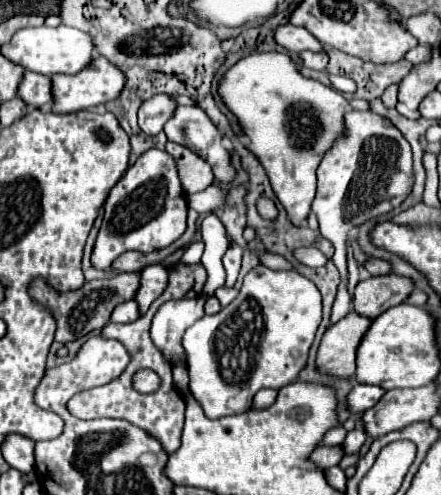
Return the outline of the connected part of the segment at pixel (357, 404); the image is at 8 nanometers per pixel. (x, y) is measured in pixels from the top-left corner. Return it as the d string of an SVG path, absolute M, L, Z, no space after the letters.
M354 384L352 390L346 396L348 410L352 414L360 414L376 406L376 402L382 398L384 390L380 386L368 386L368 384Z

